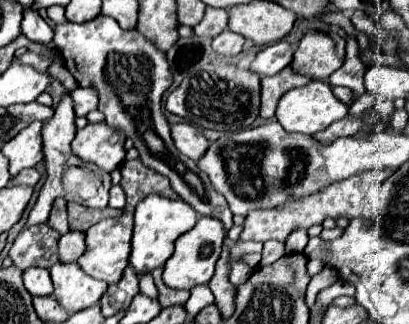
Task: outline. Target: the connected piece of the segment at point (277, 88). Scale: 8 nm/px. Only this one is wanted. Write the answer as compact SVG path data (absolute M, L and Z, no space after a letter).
M289 67L279 71L277 75L263 77L261 79L261 117L263 119L275 117L275 109L277 109L277 103L279 103L281 95L287 93L289 89L301 87L301 85L305 85L309 81L311 81L309 77L297 75Z

